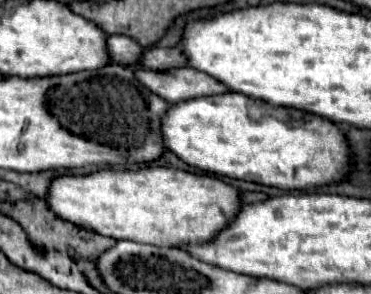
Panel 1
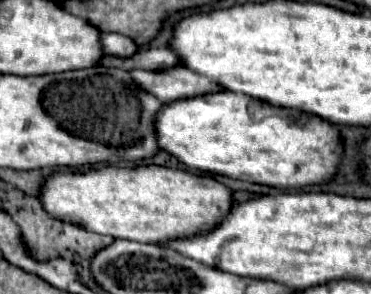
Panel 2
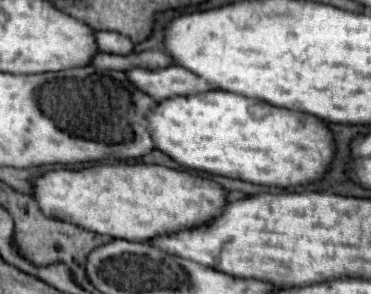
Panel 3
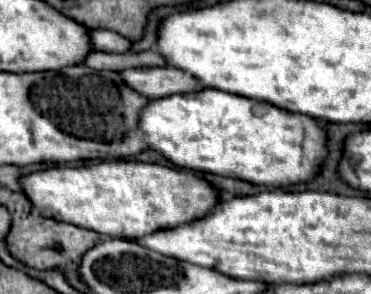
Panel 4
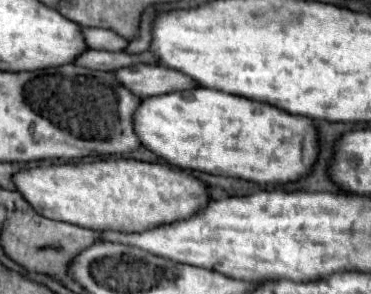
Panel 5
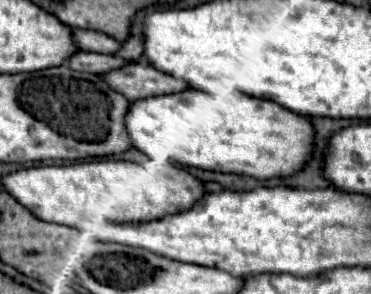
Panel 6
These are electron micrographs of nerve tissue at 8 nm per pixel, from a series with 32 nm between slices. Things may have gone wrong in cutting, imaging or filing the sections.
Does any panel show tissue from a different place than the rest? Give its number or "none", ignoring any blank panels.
none

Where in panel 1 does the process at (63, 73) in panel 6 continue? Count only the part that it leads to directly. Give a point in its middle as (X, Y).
(106, 117)

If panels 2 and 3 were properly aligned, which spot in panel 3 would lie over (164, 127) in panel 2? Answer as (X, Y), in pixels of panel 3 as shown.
(164, 127)

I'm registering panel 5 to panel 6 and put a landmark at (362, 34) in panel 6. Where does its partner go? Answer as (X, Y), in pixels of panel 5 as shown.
(360, 37)

